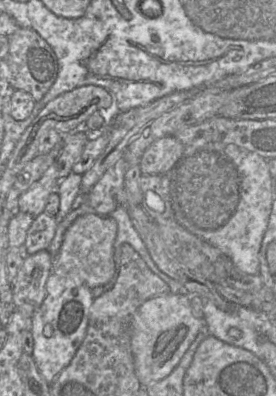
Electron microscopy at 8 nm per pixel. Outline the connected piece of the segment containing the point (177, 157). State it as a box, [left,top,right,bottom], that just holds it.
[139,137,184,175]

